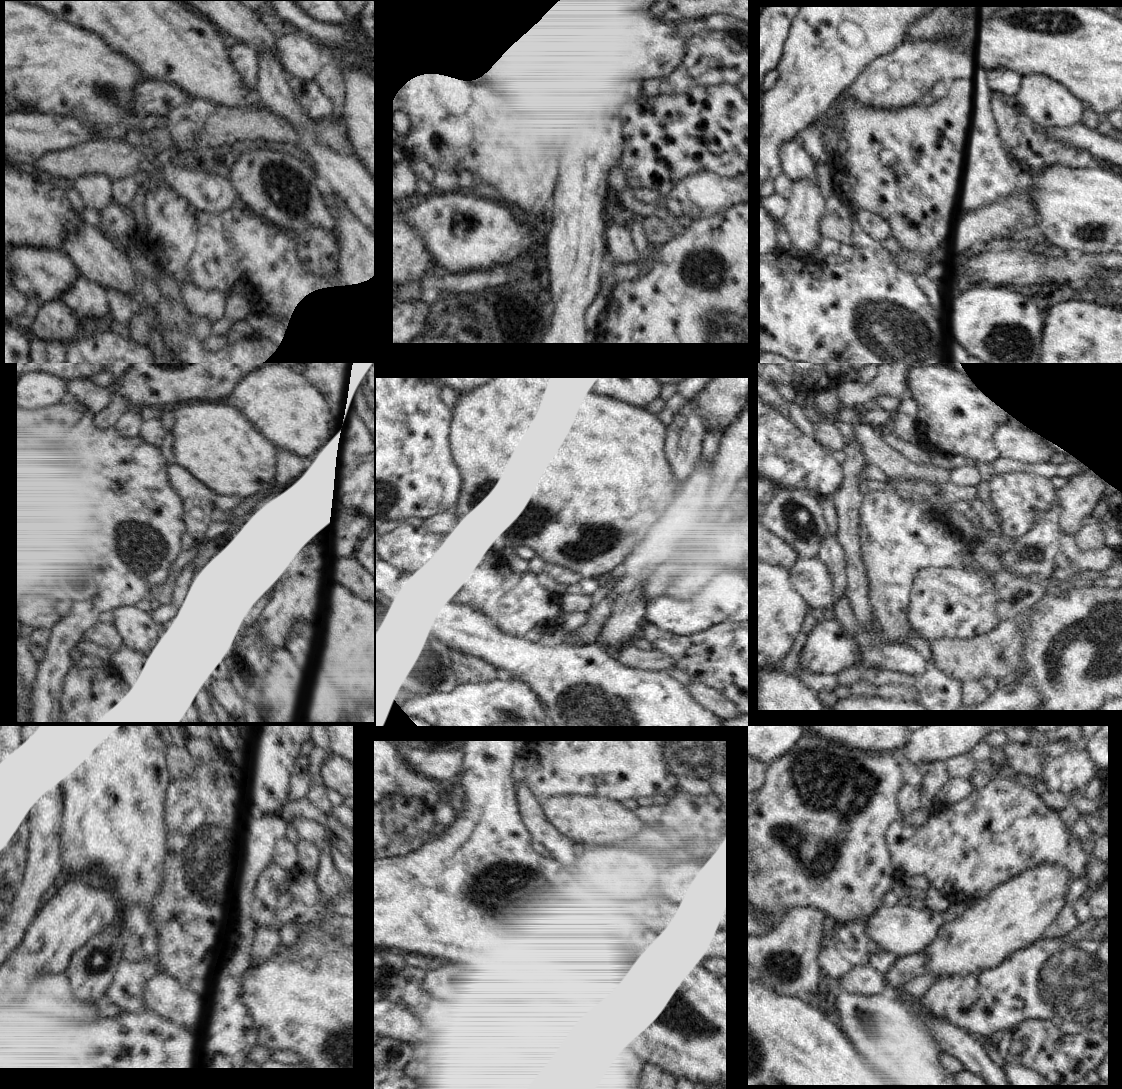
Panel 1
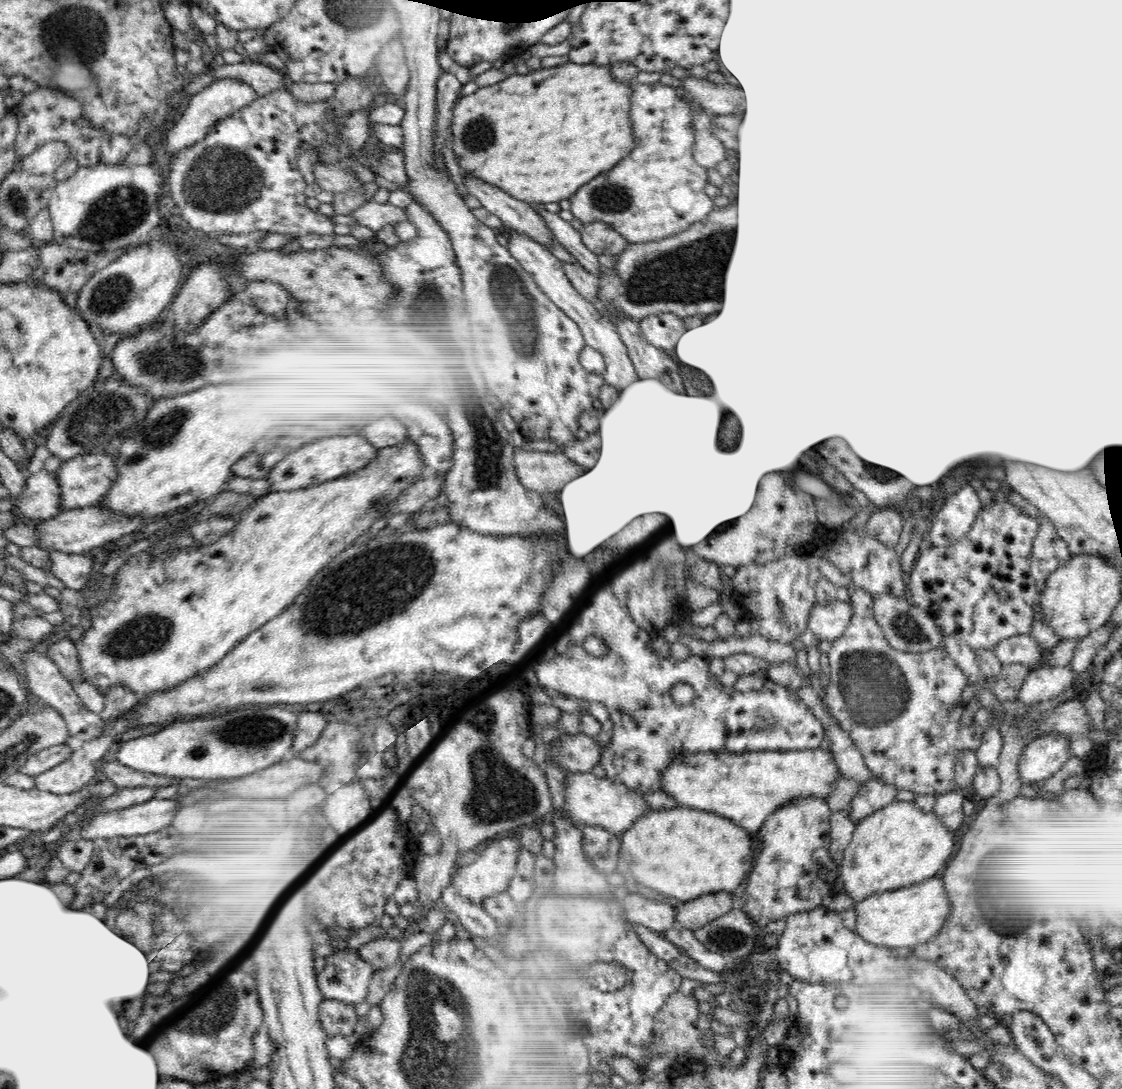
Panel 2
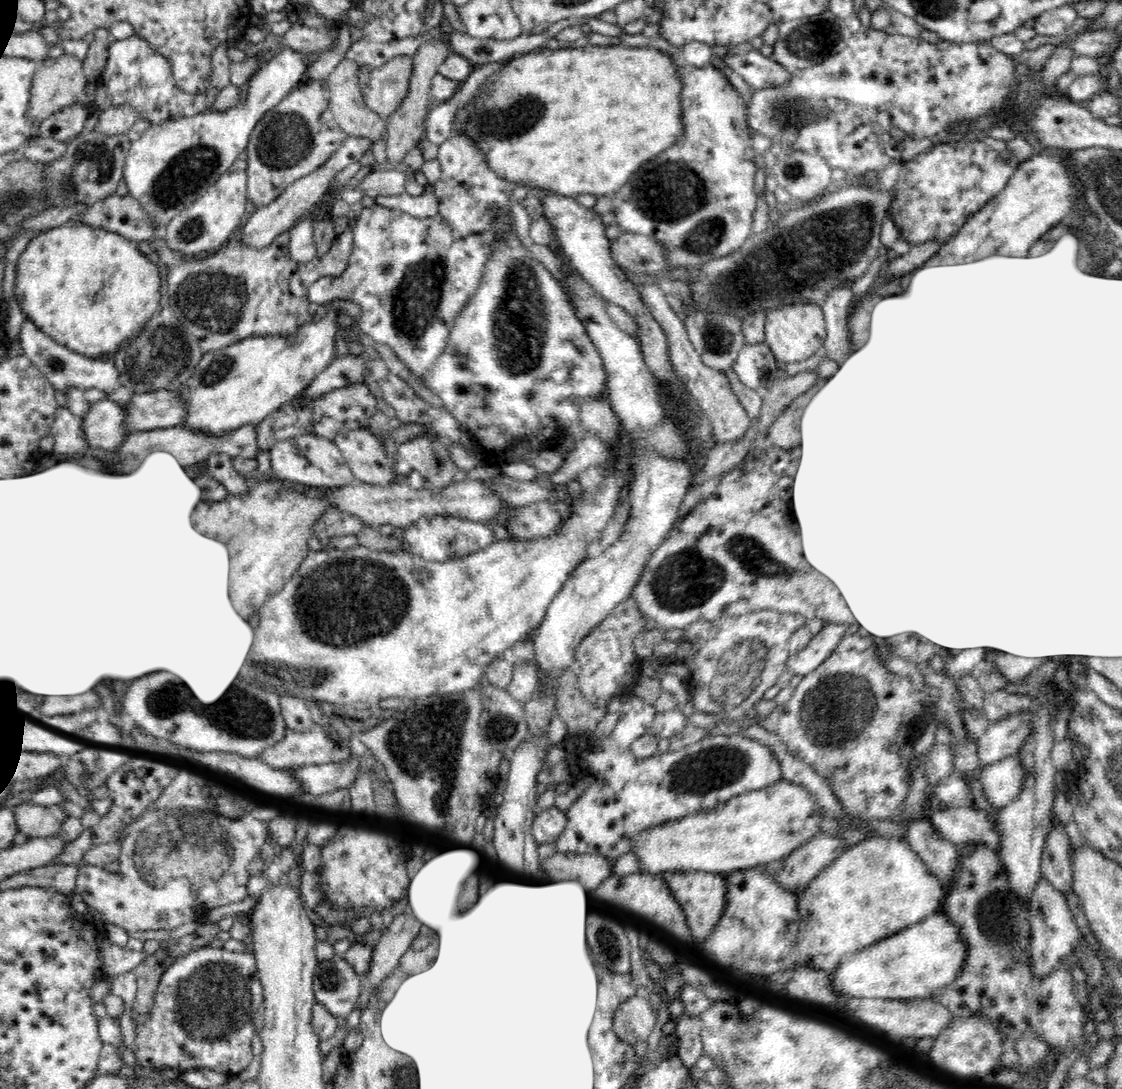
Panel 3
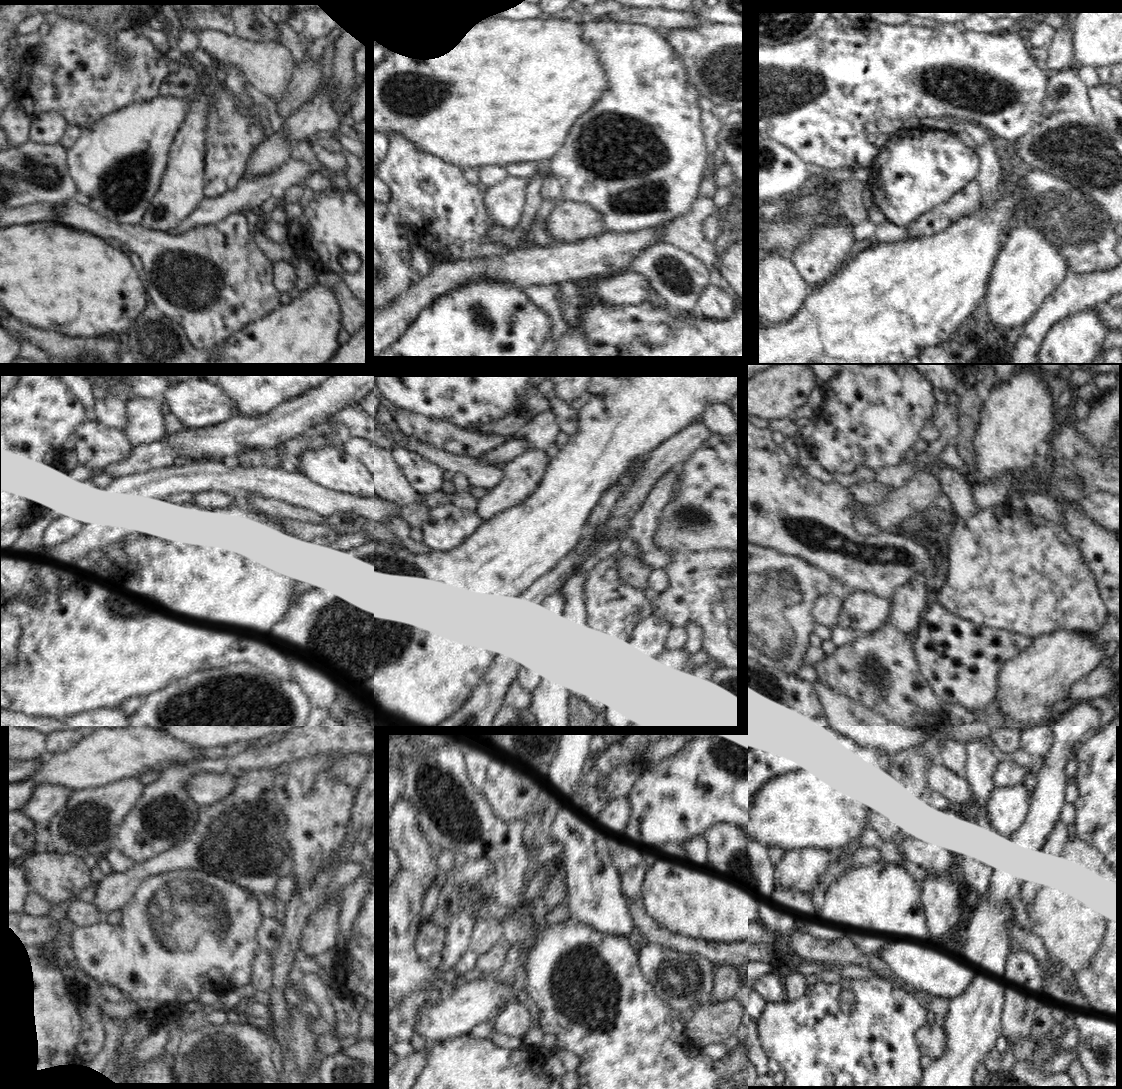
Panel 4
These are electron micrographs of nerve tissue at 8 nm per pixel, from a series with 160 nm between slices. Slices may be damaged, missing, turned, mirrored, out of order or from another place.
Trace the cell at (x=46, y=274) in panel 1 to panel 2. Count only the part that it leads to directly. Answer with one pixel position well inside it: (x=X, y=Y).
(x=83, y=481)

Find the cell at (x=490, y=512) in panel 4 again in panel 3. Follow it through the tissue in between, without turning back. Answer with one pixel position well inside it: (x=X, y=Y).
(x=542, y=520)

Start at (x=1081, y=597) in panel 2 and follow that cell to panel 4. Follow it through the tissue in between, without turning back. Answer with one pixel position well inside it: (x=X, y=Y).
(x=1026, y=688)

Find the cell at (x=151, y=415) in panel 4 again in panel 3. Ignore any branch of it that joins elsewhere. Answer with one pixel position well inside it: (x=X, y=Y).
(x=104, y=423)

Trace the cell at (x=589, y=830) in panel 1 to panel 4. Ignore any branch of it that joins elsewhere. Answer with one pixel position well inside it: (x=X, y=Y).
(x=772, y=396)

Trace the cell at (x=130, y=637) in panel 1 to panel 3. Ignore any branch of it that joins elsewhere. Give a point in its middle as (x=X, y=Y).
(x=828, y=639)

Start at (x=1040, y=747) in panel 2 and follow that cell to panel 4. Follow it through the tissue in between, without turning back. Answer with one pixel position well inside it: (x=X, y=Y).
(x=1007, y=808)

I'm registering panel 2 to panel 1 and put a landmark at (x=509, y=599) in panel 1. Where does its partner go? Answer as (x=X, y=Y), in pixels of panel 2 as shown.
(x=493, y=38)

